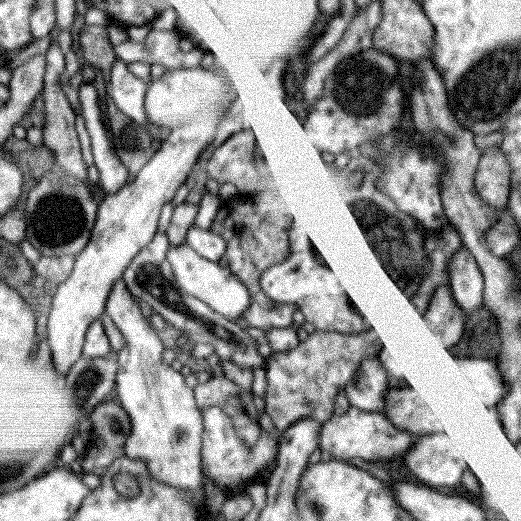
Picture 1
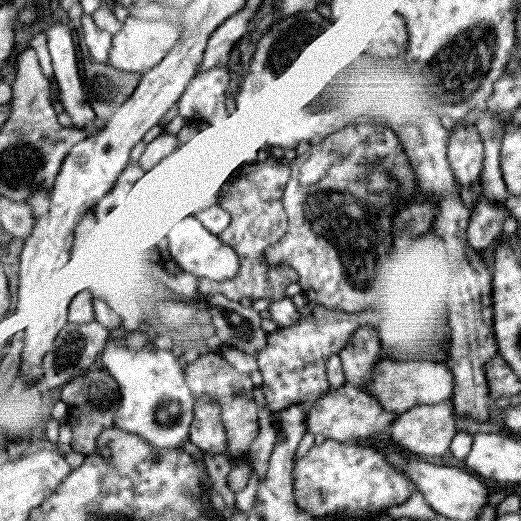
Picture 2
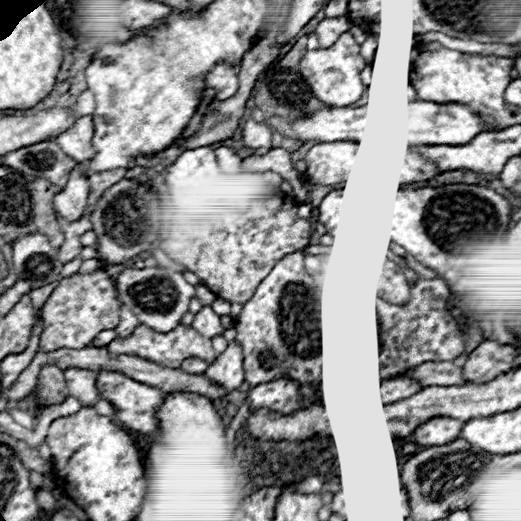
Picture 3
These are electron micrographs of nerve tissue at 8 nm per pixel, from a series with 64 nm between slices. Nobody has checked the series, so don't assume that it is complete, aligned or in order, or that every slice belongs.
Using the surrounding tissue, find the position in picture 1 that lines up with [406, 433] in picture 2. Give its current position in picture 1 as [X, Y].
[412, 459]

